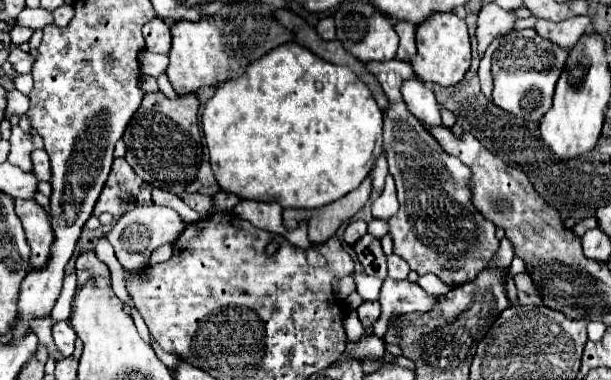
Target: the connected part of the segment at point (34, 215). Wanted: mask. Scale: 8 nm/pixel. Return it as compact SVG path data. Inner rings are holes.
M16 199L16 215L24 225L24 233L30 245L30 267L40 269L46 265L54 233L50 227L50 215L34 199Z

